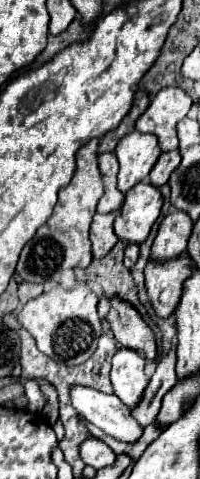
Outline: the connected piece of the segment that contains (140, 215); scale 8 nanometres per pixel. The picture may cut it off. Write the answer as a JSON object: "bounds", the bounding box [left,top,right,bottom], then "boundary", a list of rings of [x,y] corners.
{"bounds":[115,181,163,243],"boundary":[[[141,181],[127,191],[121,213],[115,219],[115,233],[129,243],[141,243],[147,239],[153,223],[159,219],[163,197],[149,181]]]}

